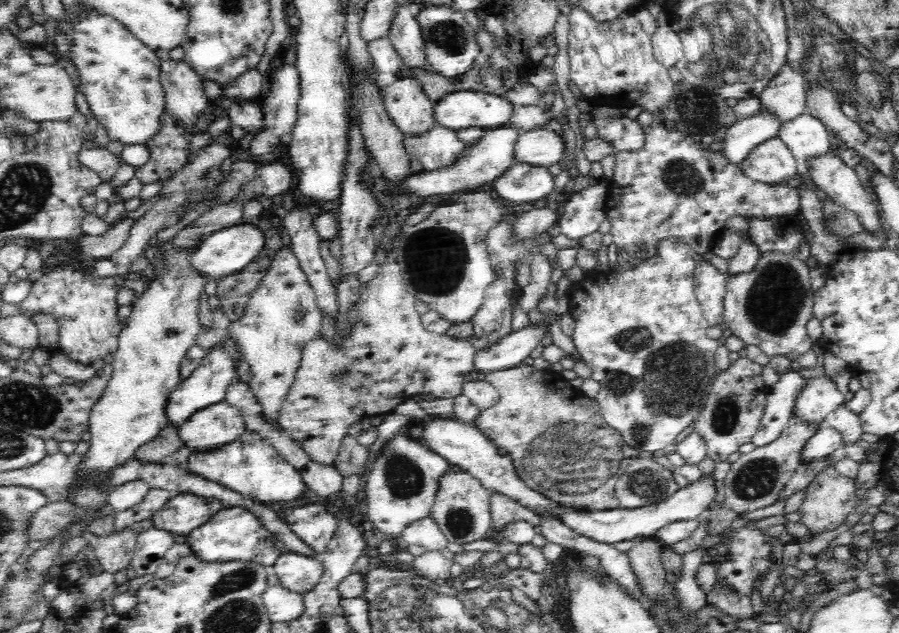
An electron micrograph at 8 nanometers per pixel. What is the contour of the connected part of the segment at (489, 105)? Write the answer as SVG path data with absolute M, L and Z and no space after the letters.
M476 90L448 92L434 101L431 116L434 124L453 131L470 126L498 126L508 120L512 105L500 95Z

